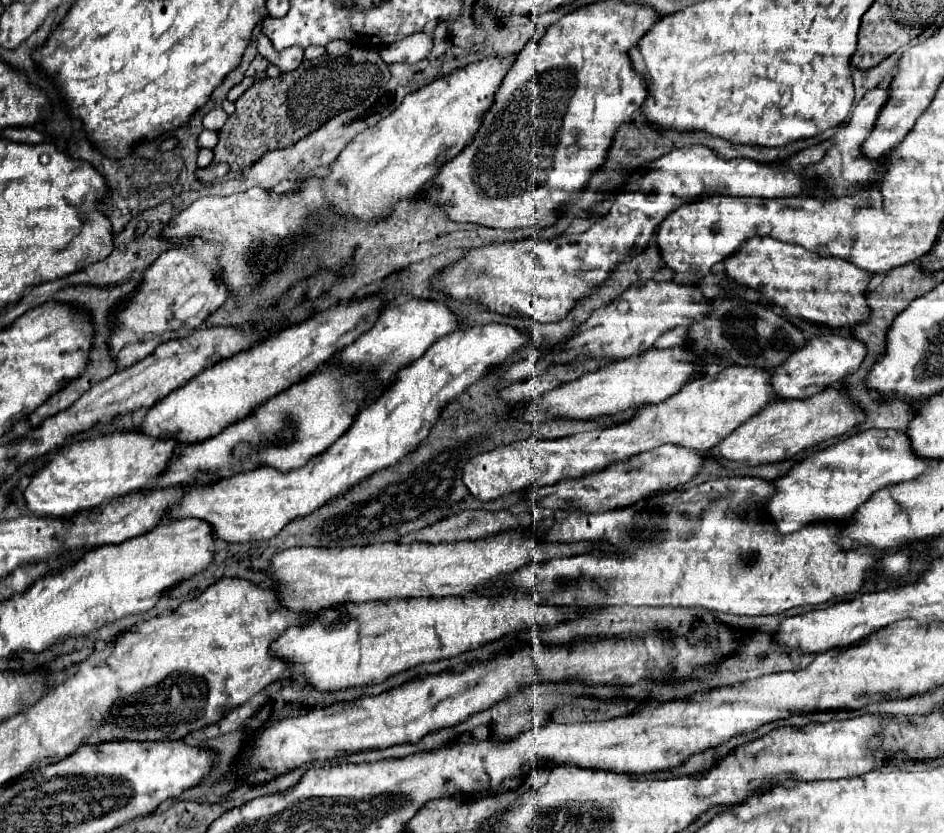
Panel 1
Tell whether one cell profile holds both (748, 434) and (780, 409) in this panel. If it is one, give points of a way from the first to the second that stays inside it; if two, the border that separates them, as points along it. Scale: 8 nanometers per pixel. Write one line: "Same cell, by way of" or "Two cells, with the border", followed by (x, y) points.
Same cell, by way of (751, 427)

